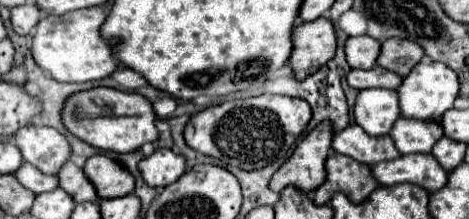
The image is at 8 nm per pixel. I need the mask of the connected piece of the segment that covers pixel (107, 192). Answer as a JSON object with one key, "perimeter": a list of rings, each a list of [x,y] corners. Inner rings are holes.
{"perimeter":[[[105,155],[89,157],[83,165],[83,173],[93,183],[99,199],[123,197],[127,193],[133,193],[135,179],[131,179],[131,175],[121,163]]]}

